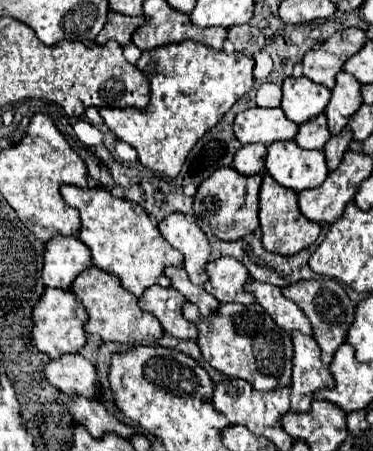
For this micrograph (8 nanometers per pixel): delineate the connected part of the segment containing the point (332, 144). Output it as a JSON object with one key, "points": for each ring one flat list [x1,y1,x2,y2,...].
{"points":[[347,126,341,130,341,134,331,136,331,138,327,140,323,152,325,152,325,160,327,160,329,170,335,170,335,168,339,166,339,162,341,162,345,150,349,148,349,142,351,142,351,140,353,140,353,132,351,132]]}

